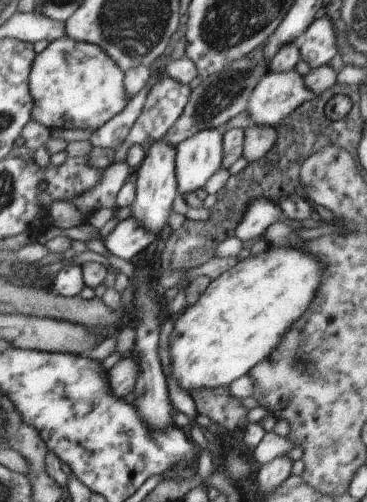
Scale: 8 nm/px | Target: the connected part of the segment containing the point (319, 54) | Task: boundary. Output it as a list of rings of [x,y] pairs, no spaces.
[[[328,16],[317,17],[306,28],[306,32],[295,40],[302,60],[311,69],[330,64],[336,56],[336,33]]]

